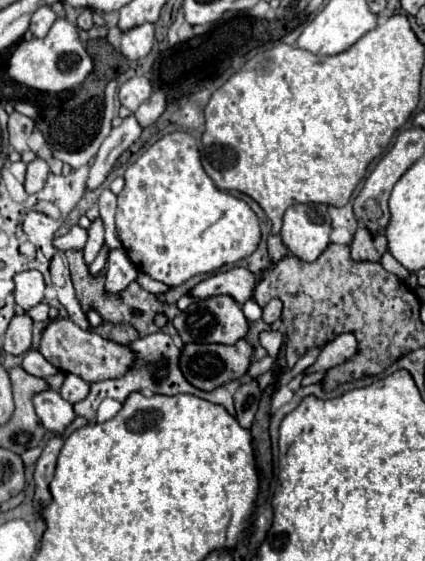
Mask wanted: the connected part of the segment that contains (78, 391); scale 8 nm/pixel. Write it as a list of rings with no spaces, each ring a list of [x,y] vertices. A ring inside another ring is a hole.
[[[65,375],[65,383],[61,387],[61,397],[69,403],[79,403],[89,395],[89,383],[83,381],[79,375]]]

